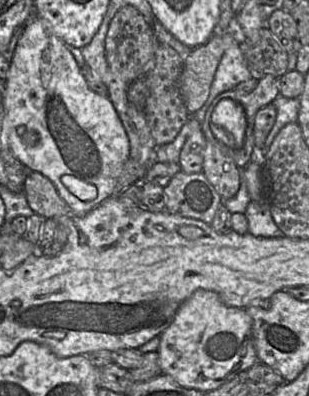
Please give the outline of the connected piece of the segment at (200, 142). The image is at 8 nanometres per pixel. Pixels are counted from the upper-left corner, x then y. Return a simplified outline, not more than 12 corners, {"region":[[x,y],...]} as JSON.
{"region":[[189,118],[181,149],[181,171],[202,172],[207,140],[201,123]]}

